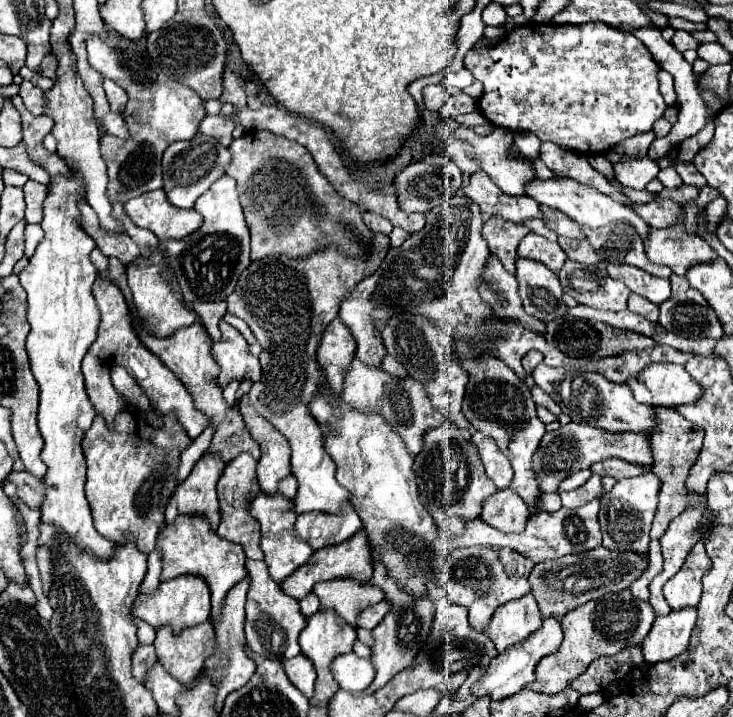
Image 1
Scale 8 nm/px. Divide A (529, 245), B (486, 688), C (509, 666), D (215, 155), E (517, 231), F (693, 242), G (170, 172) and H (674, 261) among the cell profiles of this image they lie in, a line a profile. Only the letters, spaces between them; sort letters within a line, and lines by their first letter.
A
B C
D G
E
F H

